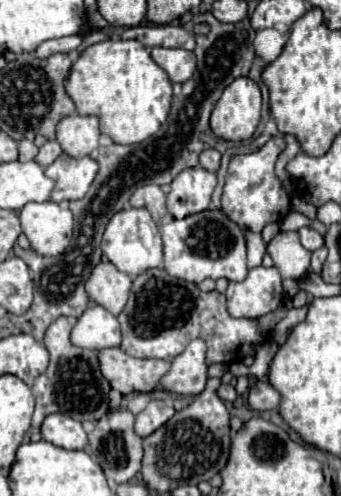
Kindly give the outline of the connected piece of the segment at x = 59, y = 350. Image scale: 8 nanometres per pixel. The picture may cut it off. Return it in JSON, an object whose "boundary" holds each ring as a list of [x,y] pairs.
{"boundary":[[[59,317],[45,333],[45,347],[51,355],[49,369],[39,375],[31,387],[37,405],[33,413],[31,427],[39,427],[49,413],[63,413],[75,421],[97,421],[105,413],[109,413],[109,383],[101,377],[97,365],[97,353],[91,349],[75,347],[69,341],[71,321],[67,317]]]}

